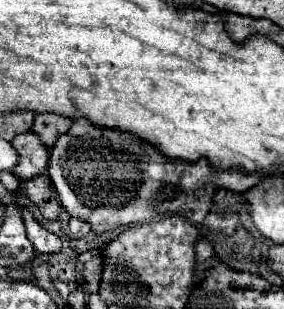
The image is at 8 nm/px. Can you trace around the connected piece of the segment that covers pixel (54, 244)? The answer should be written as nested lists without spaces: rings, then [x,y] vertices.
[[[22,205],[22,217],[24,217],[26,231],[28,231],[30,241],[32,241],[36,251],[40,251],[40,253],[56,253],[56,251],[62,249],[62,239],[56,233],[48,231],[44,225],[40,225],[36,221],[36,217],[32,215],[32,211],[28,207],[24,207],[24,205]]]

